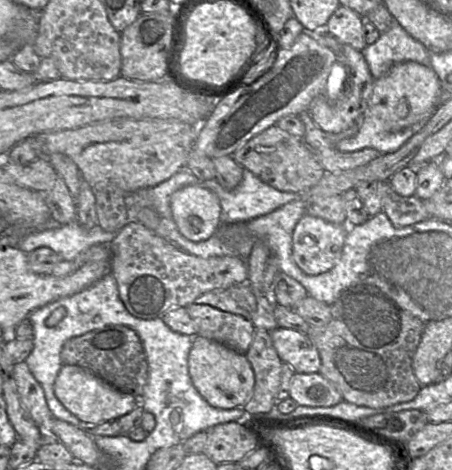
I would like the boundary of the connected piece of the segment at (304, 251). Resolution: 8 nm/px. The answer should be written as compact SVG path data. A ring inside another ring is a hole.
M303 215L292 238L293 259L297 266L308 275L329 271L342 253L347 230L347 225Z

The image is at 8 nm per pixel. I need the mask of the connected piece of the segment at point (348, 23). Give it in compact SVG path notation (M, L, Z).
M340 5L330 16L324 30L340 42L362 51L367 46L363 25L364 18L361 15Z

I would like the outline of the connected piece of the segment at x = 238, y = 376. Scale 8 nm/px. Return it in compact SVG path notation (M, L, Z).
M195 336L188 357L188 370L194 387L212 407L219 409L244 407L253 395L255 375L246 354L217 341Z

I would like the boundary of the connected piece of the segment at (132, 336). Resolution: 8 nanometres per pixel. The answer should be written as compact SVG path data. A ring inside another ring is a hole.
M110 325L67 340L61 350L63 365L76 365L91 371L116 389L139 398L148 380L148 363L142 342L137 333L124 325Z

